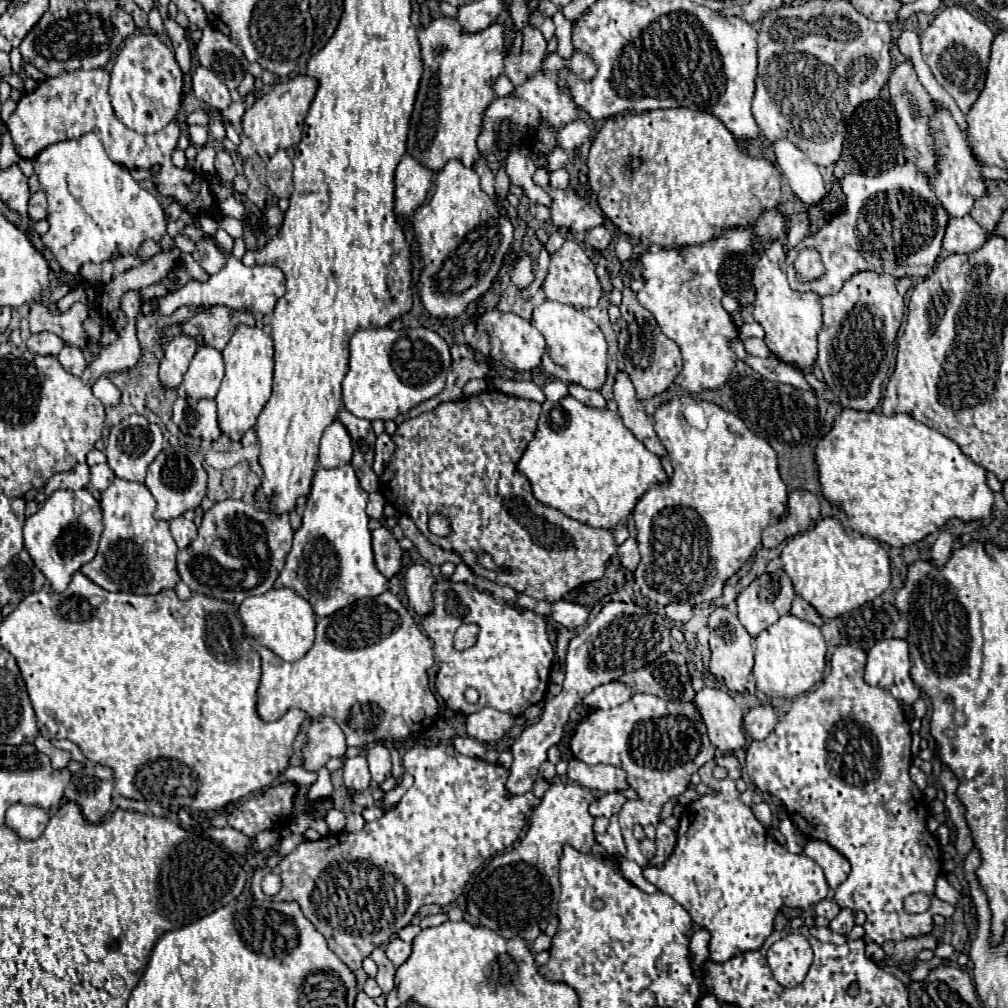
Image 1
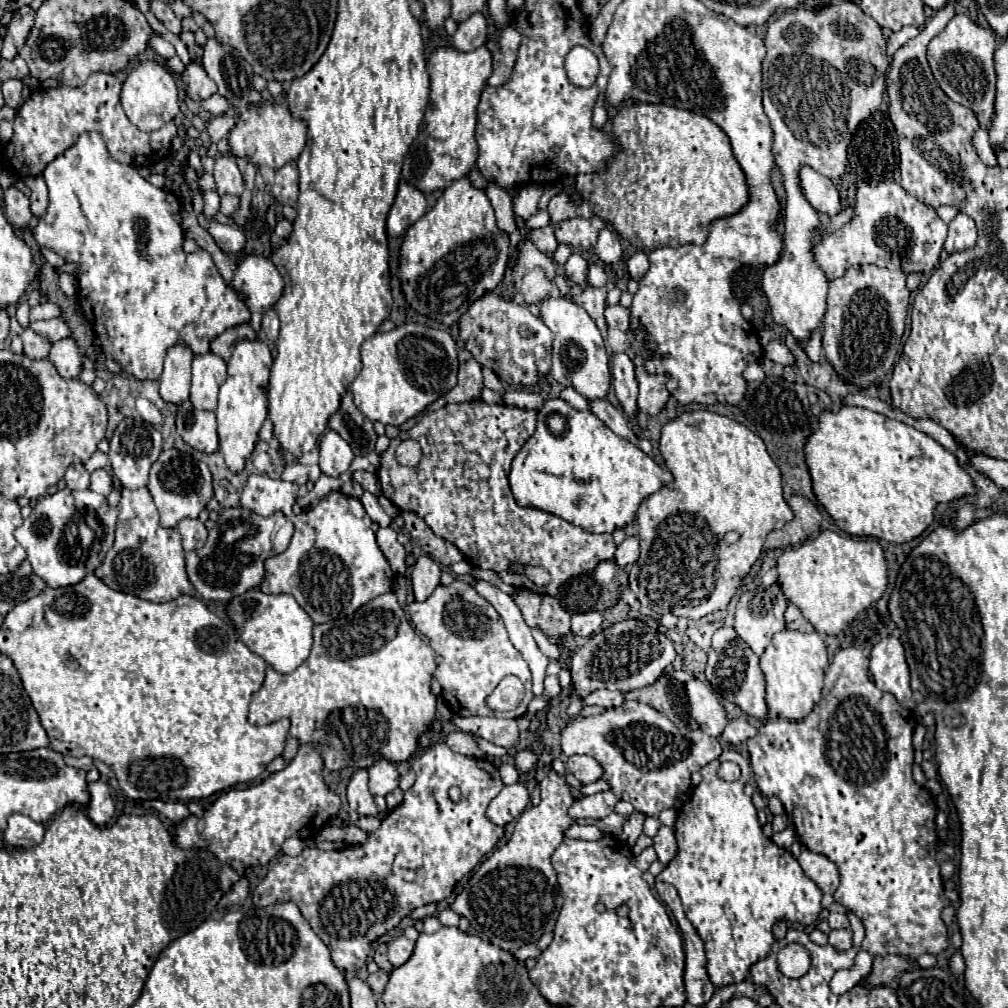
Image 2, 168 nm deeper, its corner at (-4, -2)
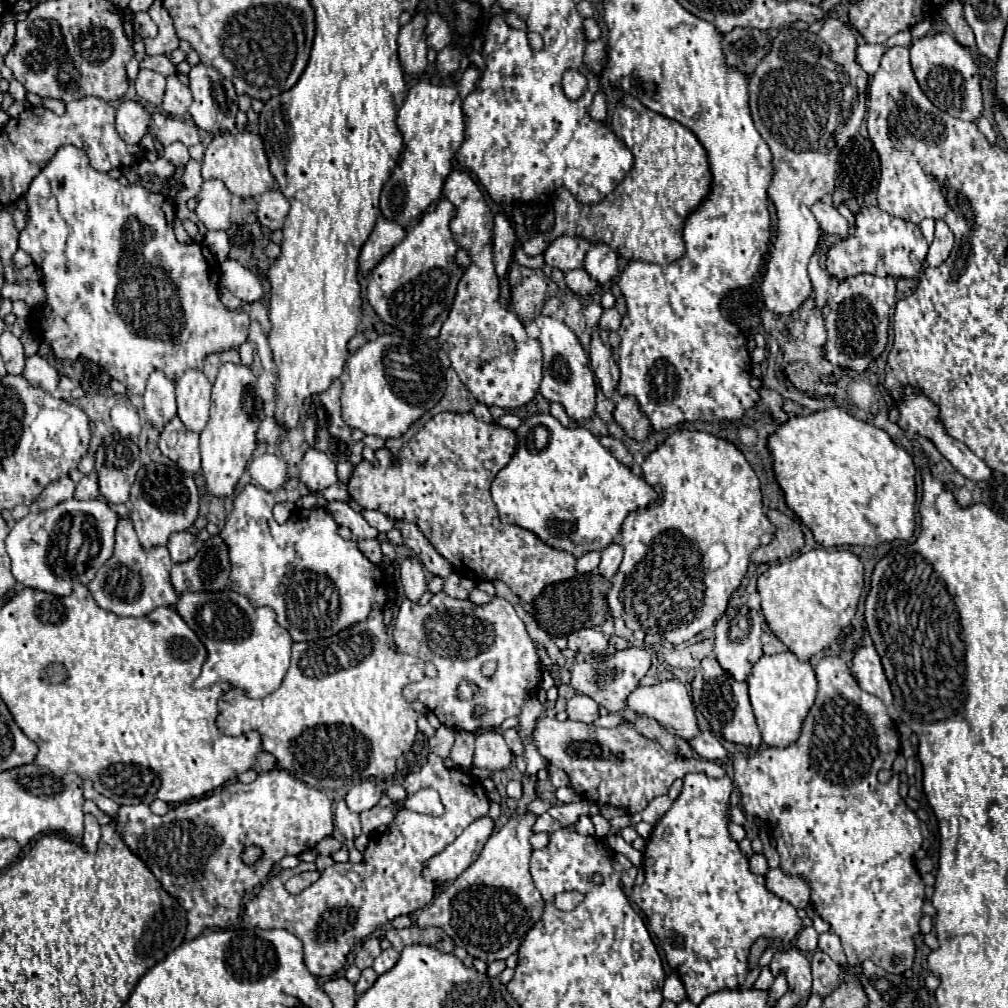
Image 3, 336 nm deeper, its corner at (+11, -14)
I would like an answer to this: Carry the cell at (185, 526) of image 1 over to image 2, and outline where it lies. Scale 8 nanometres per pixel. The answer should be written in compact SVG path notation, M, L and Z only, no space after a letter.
M184 518L178 524L178 532L182 534L182 546L186 552L202 548L206 542L206 534L208 534L206 526L200 520L192 520L192 518Z

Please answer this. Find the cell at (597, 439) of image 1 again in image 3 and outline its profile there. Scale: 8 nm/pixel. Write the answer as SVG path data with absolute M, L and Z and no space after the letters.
M535 414L527 418L515 434L517 450L511 462L501 468L491 482L491 496L503 524L525 528L551 548L569 552L575 558L581 558L591 550L605 550L619 534L629 512L657 500L657 492L643 478L635 476L627 466L617 462L587 428L563 428L551 414Z

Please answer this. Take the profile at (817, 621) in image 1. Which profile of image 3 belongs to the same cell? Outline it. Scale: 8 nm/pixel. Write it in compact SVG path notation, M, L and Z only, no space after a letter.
M765 628L763 630L763 636L761 636L761 642L763 642L763 652L765 654L769 654L769 656L773 656L773 654L779 654L779 652L785 652L787 650L787 646L769 630L769 628Z

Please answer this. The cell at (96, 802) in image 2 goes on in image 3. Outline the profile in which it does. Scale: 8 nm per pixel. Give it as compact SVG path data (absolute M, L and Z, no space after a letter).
M85 814L85 834L83 834L83 848L87 852L95 852L97 844L101 840L101 832L99 832L99 822L95 820L95 816Z

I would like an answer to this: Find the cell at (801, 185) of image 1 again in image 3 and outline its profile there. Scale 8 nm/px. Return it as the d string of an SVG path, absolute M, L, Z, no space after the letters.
M817 202L817 204L813 204L811 210L813 210L813 214L815 214L815 218L817 218L817 222L825 234L837 234L839 238L849 236L849 224L837 212L835 206L829 206L825 202Z

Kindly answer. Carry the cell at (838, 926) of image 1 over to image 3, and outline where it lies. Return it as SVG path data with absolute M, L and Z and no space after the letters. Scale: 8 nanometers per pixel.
M821 950L813 952L811 970L813 970L813 988L811 988L813 994L819 994L825 998L833 990L839 988L841 968L829 956L825 956L825 952L821 952Z

